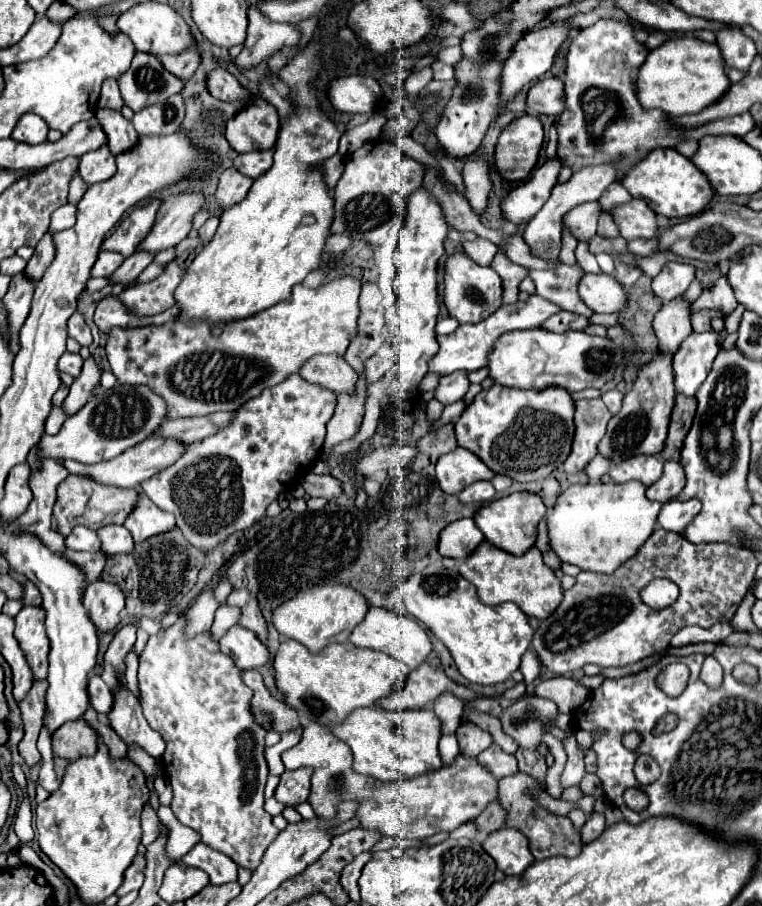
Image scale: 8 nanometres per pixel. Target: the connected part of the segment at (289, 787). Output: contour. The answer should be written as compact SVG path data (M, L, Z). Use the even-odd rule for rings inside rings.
M303 767L303 769L295 769L295 771L283 771L281 781L275 789L275 799L287 807L295 807L295 805L307 801L309 785L311 785L309 783L311 773L313 773L311 767Z

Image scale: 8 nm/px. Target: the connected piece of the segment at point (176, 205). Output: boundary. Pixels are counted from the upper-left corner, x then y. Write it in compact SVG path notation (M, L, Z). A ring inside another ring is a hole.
M201 191L179 193L165 199L157 213L157 221L151 233L147 235L139 249L159 253L167 247L175 247L177 243L181 243L189 235L193 217L197 211L203 209L203 205L205 195Z

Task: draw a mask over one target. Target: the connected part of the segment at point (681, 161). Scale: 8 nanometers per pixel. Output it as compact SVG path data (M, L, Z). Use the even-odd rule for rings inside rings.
M655 147L645 159L631 167L631 171L623 177L623 187L639 199L645 199L657 215L679 219L701 213L713 197L713 189L709 181L699 173L699 169L691 163L691 159L675 153L671 147Z

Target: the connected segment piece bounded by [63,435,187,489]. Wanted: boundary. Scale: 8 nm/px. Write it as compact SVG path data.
M153 435L153 437L147 437L145 441L141 441L139 445L135 445L135 449L127 449L127 453L121 453L119 457L115 457L111 461L101 461L95 465L83 465L83 463L75 463L75 461L67 459L63 465L69 469L69 473L91 475L91 477L95 477L95 481L99 481L103 485L137 489L143 481L151 479L155 473L161 473L163 469L173 465L185 451L187 451L187 443L177 441L177 439L169 439L169 437L155 437Z

